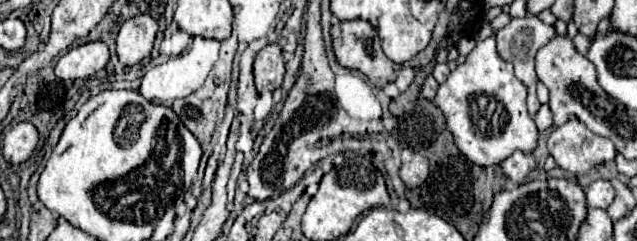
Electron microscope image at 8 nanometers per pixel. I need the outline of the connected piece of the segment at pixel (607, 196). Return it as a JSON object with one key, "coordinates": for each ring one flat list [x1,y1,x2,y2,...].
{"coordinates":[[603,179,591,183,585,189,585,193,587,193,587,205,591,209,607,209,615,197,615,189,611,187,609,181,603,181]]}

